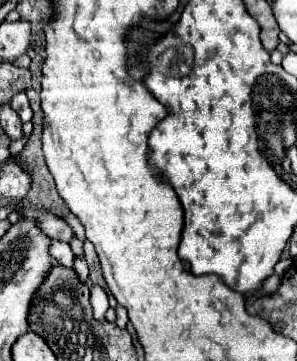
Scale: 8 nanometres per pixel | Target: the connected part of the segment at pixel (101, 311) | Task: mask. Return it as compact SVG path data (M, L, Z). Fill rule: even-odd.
M95 285L95 287L91 289L91 307L93 307L93 315L95 315L99 321L103 321L107 309L109 309L109 297L107 297L105 289L99 287L99 285Z

